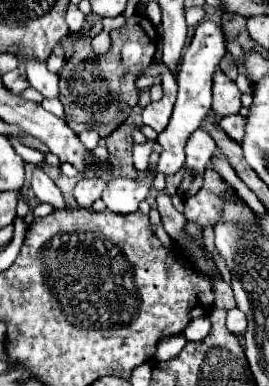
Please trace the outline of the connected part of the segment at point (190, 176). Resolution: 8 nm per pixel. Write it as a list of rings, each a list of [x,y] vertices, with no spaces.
[[[197,130],[189,142],[187,142],[187,160],[185,160],[185,176],[181,180],[181,184],[177,186],[177,196],[179,198],[189,198],[195,196],[197,190],[201,190],[203,186],[203,172],[205,166],[209,162],[209,158],[213,156],[213,146],[215,140],[211,138],[209,132],[201,132]]]

